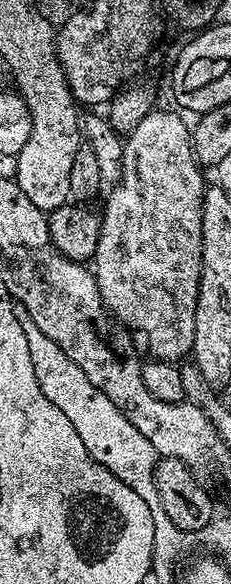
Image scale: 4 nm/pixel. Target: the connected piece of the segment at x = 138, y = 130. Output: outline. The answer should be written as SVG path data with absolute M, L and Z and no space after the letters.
M154 109L149 112L147 117L143 117L143 121L139 121L139 125L135 125L133 130L128 132L122 149L121 181L104 196L104 199L106 198L105 211L100 212L99 245L95 249L91 260L91 270L97 276L99 297L103 301L105 310L122 328L124 328L123 326L134 327L135 330L142 331L145 334L145 343L149 346L150 352L148 354L152 358L162 361L184 360L193 350L193 342L195 341L195 305L199 297L199 281L201 280L201 206L203 205L203 197L207 186L207 180L201 176L203 168L193 155L190 124L188 122L185 124L176 115L178 112L173 111Z

